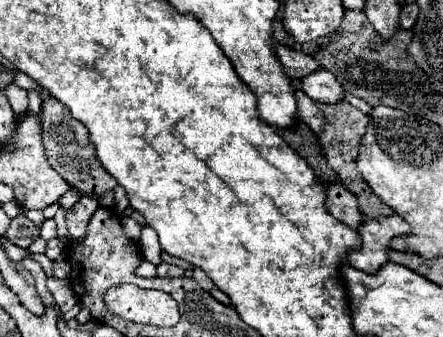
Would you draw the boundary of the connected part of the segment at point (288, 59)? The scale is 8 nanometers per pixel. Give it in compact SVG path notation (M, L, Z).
M275 44L275 52L277 52L277 58L281 60L281 64L285 66L285 74L295 78L295 80L303 80L303 76L309 76L311 72L319 70L319 64L303 54L303 52L297 52L297 50L291 50L287 46L281 46L281 44Z

